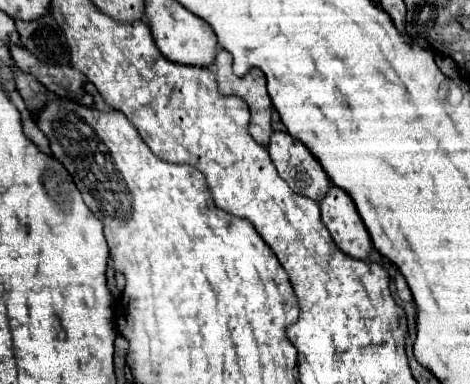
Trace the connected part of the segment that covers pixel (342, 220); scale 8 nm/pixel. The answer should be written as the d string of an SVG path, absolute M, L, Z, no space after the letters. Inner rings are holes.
M332 187L320 203L322 223L330 231L338 249L354 259L366 259L372 251L372 239L346 191Z

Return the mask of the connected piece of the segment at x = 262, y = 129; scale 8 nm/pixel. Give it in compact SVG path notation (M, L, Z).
M224 49L216 55L216 81L222 95L236 95L250 107L250 135L262 147L268 147L272 135L272 99L266 91L266 77L260 69L252 69L246 77L236 77L232 71L232 55Z

